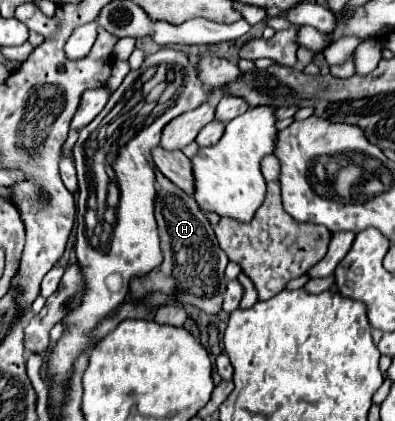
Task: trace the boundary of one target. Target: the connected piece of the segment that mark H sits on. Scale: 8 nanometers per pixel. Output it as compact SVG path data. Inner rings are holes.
M156 170L156 182L158 182L158 188L156 188L158 192L154 200L154 212L156 212L156 222L160 230L164 262L158 268L150 270L150 274L130 280L132 298L144 298L150 292L162 292L168 296L174 296L176 302L184 306L216 316L222 310L222 300L226 290L224 268L230 260L218 246L214 230L206 214L196 204L196 200L186 192L182 192L178 186L174 186L160 170Z

